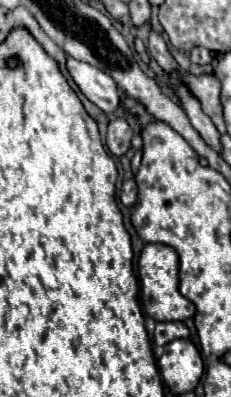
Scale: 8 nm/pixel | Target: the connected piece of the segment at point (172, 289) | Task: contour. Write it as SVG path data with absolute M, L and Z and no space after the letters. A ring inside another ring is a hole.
M146 244L138 258L138 276L142 286L142 304L150 318L158 322L170 320L188 320L194 316L194 304L184 298L178 290L178 256L170 246L164 244Z

